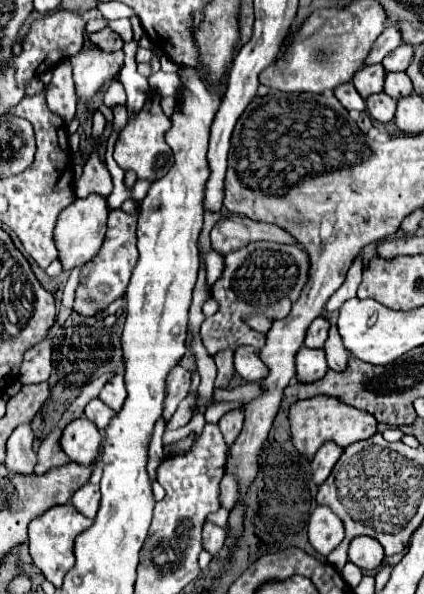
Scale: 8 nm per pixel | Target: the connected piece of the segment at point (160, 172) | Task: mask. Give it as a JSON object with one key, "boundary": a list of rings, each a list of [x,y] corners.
{"boundary":[[[148,92],[144,108],[128,120],[126,128],[120,132],[116,140],[114,160],[118,162],[118,166],[122,170],[134,170],[138,178],[144,178],[144,180],[154,180],[154,178],[164,176],[174,164],[174,154],[164,140],[164,134],[170,130],[170,126],[172,122],[164,116],[160,108],[160,96],[156,92]]]}

